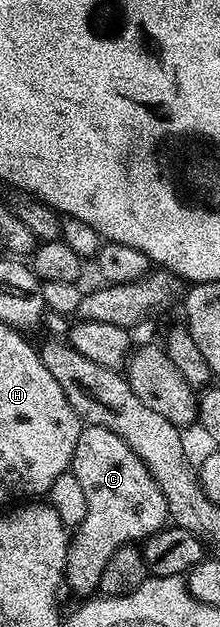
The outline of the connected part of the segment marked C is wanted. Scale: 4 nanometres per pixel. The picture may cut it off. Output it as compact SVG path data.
M85 425L82 428L71 471L79 479L83 495L87 495L87 515L70 536L63 581L67 589L85 599L98 592L100 576L115 551L161 532L170 515L167 499L163 499L163 491L152 471L119 435L107 431L107 427Z

